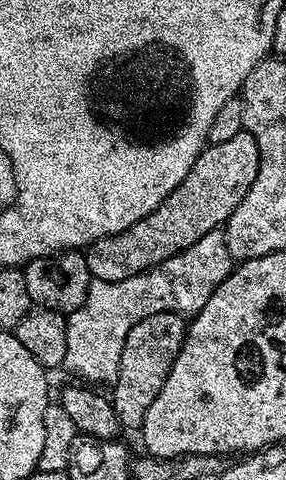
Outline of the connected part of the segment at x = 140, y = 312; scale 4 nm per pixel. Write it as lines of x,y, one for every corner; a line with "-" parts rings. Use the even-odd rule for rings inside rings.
211,230
202,236
202,240
190,244
190,248
170,256
170,260
162,260
162,264
138,276
130,276
121,282
92,281
82,308
67,315
63,369
77,374
80,377
77,379
88,384
115,383
126,336
138,320
171,310
181,316
195,316
233,269
234,260
226,248
223,233

